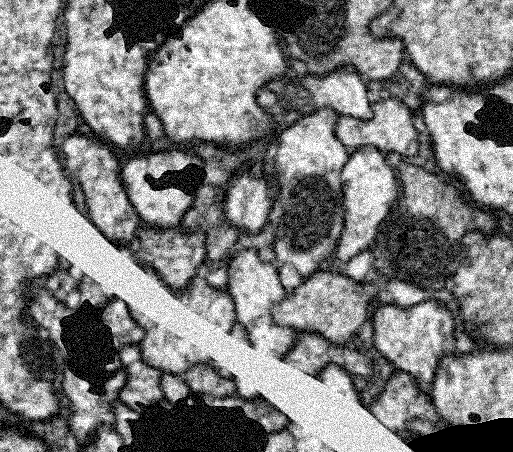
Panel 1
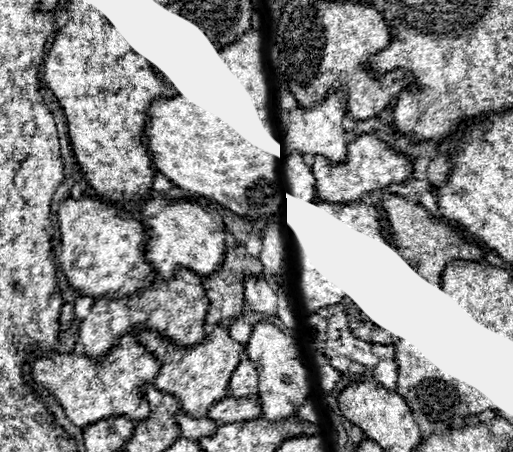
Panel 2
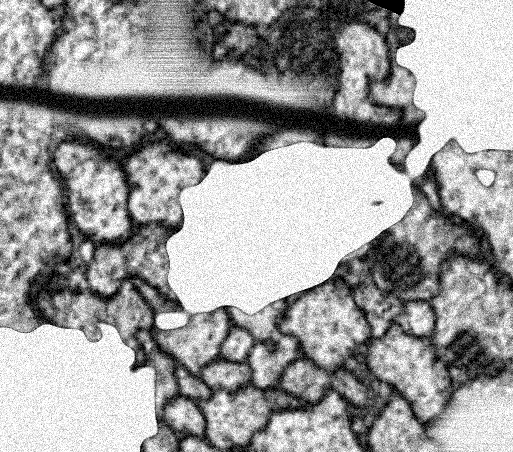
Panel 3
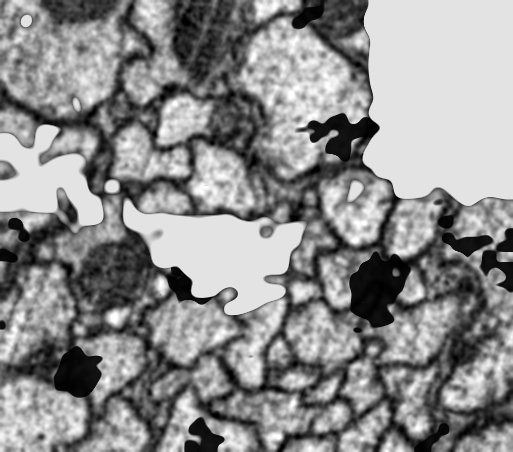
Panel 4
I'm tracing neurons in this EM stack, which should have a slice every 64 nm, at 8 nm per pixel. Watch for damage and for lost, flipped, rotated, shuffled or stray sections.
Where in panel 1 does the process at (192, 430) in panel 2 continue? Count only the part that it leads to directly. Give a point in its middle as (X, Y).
(176, 390)

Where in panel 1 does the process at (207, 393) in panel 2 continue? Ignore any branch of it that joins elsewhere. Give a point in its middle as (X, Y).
(174, 341)

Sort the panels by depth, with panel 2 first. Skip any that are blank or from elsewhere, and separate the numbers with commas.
2, 3, 4, 1

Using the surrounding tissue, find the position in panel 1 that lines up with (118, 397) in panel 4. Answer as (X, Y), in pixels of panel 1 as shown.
(406, 380)

